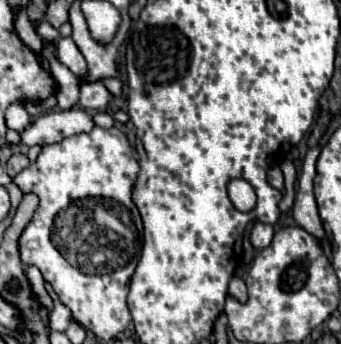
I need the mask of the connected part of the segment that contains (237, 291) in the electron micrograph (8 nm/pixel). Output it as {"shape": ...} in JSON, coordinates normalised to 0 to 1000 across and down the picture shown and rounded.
{"shape":[[[701,805],[677,811],[677,823],[672,823],[672,858],[689,863],[689,869],[701,869],[707,881],[724,875],[724,834],[718,834],[713,811],[701,811]]]}

